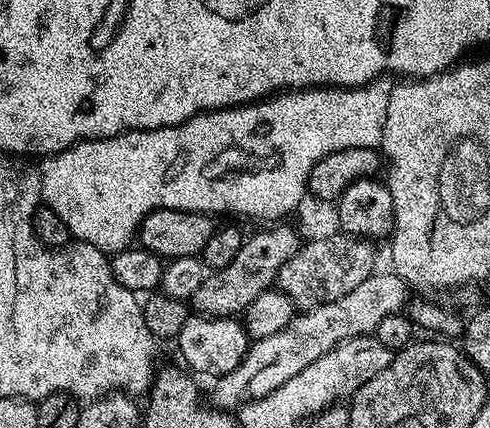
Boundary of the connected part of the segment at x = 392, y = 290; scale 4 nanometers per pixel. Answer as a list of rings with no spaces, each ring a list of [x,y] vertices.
[[[373,272],[354,292],[346,292],[338,300],[330,300],[326,304],[297,313],[295,318],[282,328],[282,332],[274,332],[274,336],[255,339],[249,345],[248,354],[234,368],[234,372],[226,372],[215,379],[212,385],[212,398],[221,410],[236,412],[245,403],[258,400],[273,392],[292,376],[297,376],[307,365],[314,363],[336,345],[354,337],[371,335],[386,320],[386,316],[401,313],[409,305],[410,286],[403,282],[394,272],[380,274]]]

